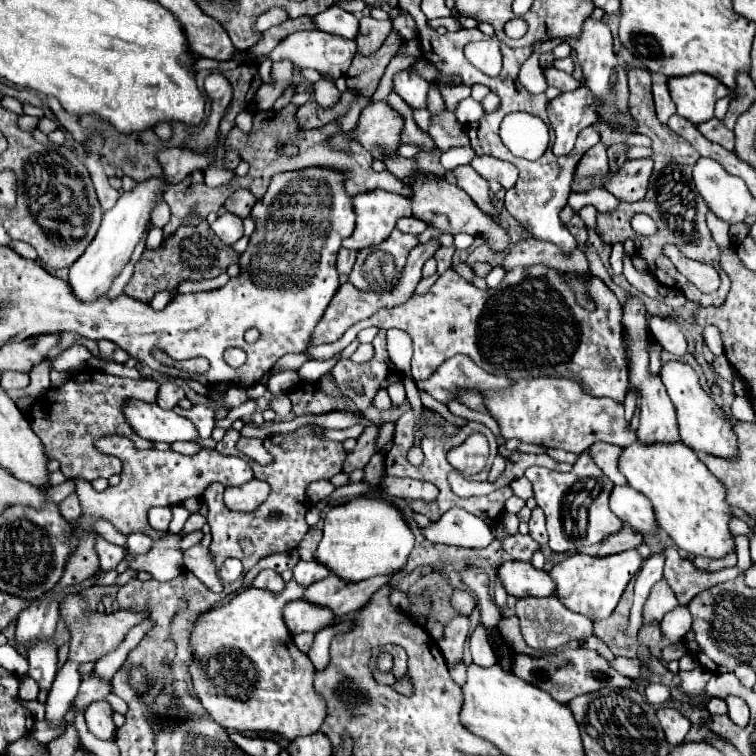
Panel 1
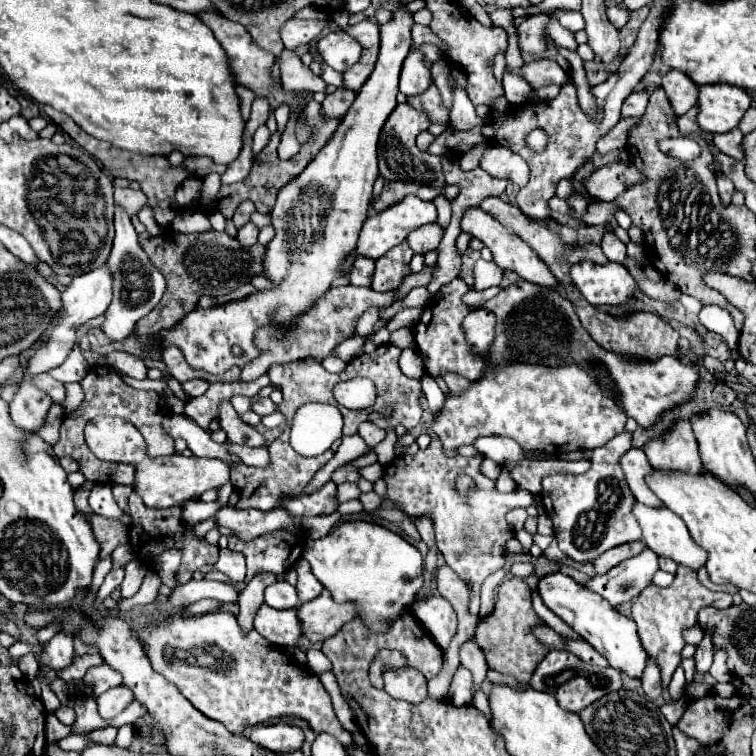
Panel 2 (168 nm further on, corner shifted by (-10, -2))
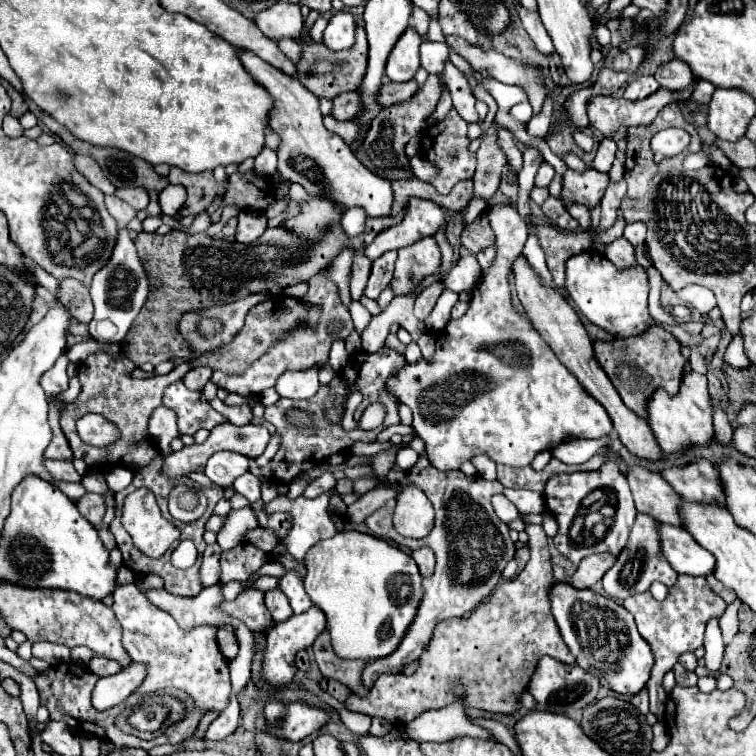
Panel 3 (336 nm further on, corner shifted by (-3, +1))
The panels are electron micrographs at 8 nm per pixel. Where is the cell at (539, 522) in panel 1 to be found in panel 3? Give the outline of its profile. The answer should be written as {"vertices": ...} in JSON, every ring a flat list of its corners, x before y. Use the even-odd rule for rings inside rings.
{"vertices":[[525,522,525,532,529,536,527,544,531,550,531,560,527,562,525,570,521,570,515,578,499,584,493,590,491,598,479,604,475,612,471,612,469,618,451,618,451,620,437,624,429,650,423,654,421,666,417,668,413,676,383,674,367,696,349,696,345,706,353,712,385,718,391,724,409,724,419,714,427,710,445,708,455,700,463,700,465,708,477,708,477,710,485,710,493,714,511,716,517,712,519,698,521,698,519,694,527,690,531,674,535,672,535,666,543,656,551,656,559,662,573,664,575,658,567,650,559,634,559,628,555,626,555,620,551,618,551,602,547,594,551,590,551,584,555,584,555,578,553,578,549,548,547,548,547,534,541,526,535,526,531,522]]}

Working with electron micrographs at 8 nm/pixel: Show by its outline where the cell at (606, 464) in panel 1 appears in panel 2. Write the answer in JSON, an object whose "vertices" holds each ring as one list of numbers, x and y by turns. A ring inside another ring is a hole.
{"vertices":[[632,447,630,451,626,451,620,459,620,465,622,465,622,471,624,471,624,477,630,485,630,491,634,493,634,497,644,503,644,505,654,505,654,507,660,507,660,499,648,489,644,477,650,473,650,463,644,455,642,449,636,449]]}

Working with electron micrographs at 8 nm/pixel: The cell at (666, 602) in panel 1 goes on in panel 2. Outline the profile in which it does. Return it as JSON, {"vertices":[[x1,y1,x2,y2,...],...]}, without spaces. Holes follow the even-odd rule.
{"vertices":[[648,657,646,669,642,673,642,689,652,701,662,695,662,677,660,677,660,669,658,669,654,657]]}

